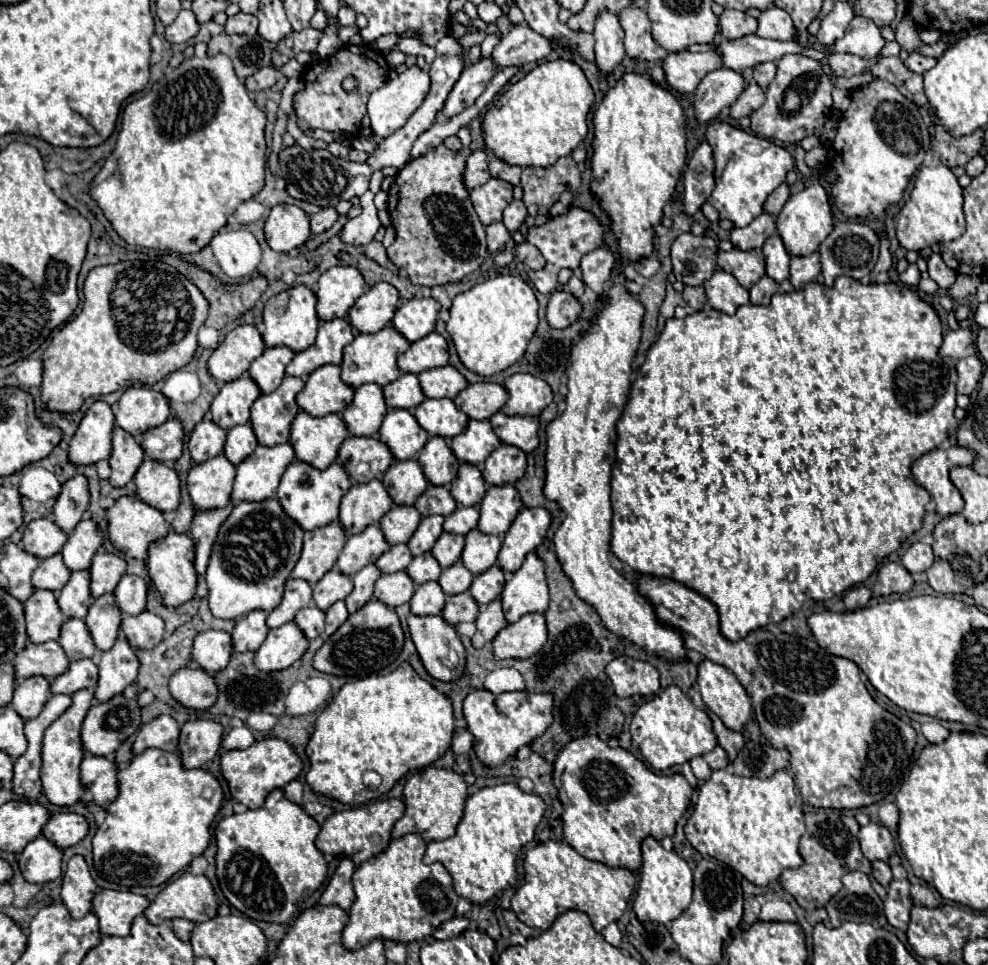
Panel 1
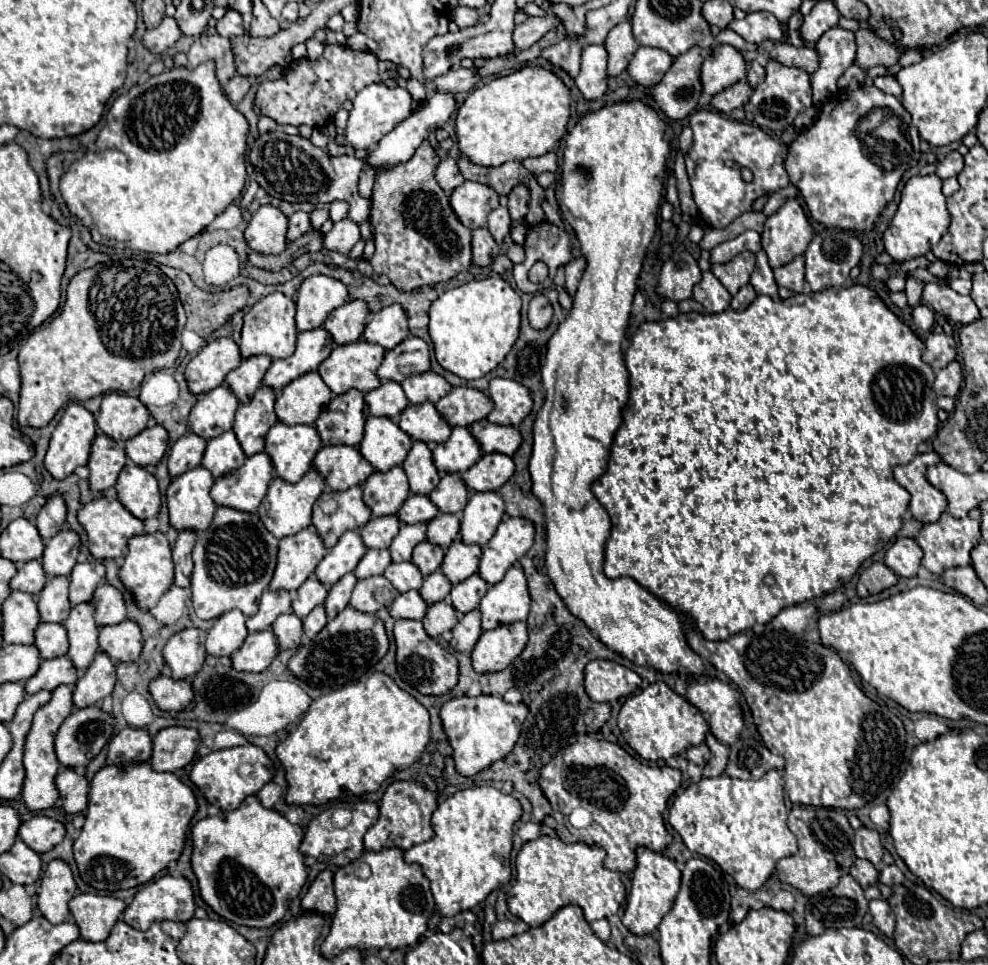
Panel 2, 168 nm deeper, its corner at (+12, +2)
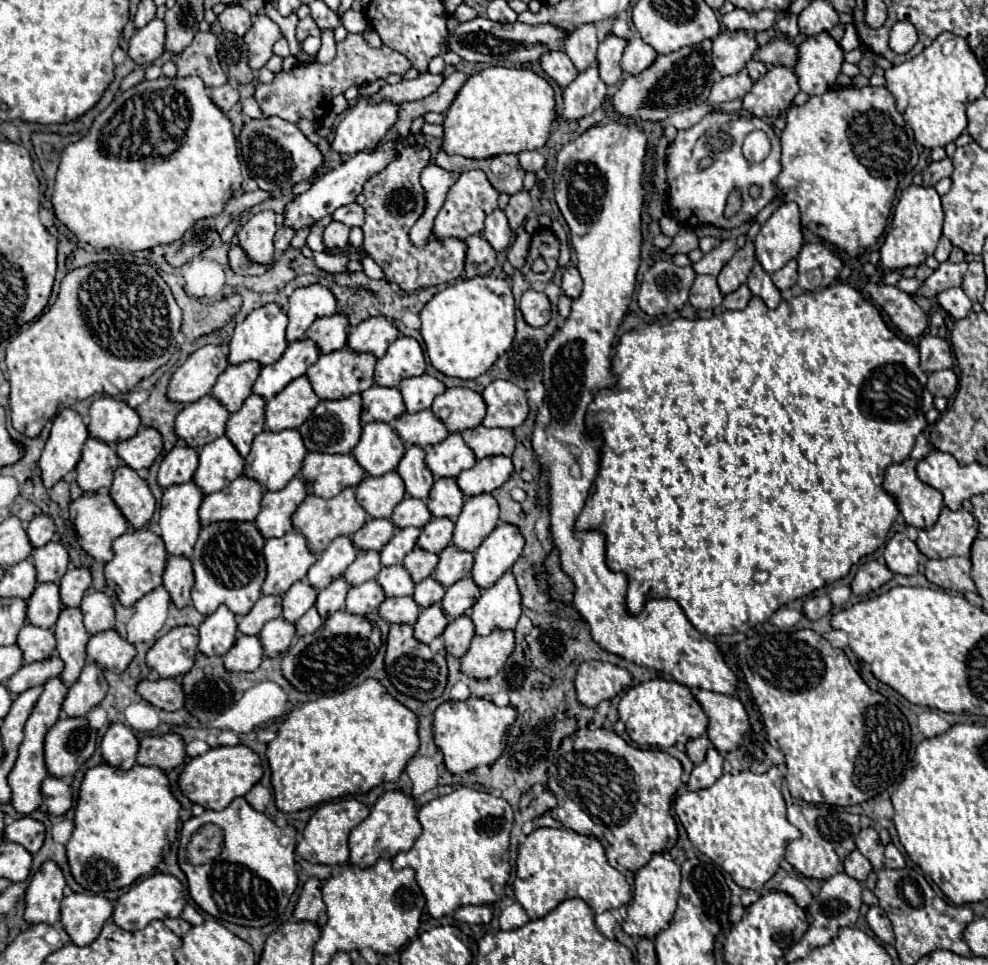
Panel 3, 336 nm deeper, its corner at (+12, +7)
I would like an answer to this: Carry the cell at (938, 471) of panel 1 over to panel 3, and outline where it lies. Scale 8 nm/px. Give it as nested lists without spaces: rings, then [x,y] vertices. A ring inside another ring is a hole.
[[[908,457],[906,461],[902,463],[894,463],[886,469],[886,481],[884,481],[884,489],[888,493],[892,493],[898,501],[898,509],[900,513],[904,515],[906,523],[912,525],[912,527],[918,527],[918,529],[924,529],[924,527],[932,527],[940,515],[940,509],[944,505],[944,499],[942,499],[942,493],[926,483],[922,483],[916,475],[916,465],[918,461]]]

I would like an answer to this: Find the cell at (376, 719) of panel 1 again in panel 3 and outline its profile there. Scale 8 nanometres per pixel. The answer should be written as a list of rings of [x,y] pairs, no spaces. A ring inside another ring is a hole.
[[[378,679],[321,695],[292,709],[276,739],[268,743],[276,807],[292,813],[342,795],[368,793],[384,781],[398,781],[418,747],[418,715],[396,701]]]

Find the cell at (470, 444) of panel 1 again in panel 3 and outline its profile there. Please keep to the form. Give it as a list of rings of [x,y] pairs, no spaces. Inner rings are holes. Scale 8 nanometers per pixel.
[[[450,433],[442,443],[426,447],[426,465],[434,477],[458,477],[460,471],[474,467],[476,457],[460,433]]]

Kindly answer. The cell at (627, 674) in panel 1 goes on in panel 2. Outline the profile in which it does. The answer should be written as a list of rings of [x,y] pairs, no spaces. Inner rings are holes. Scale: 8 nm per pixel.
[[[594,660],[584,668],[584,688],[592,702],[612,702],[640,688],[640,676],[612,660]]]

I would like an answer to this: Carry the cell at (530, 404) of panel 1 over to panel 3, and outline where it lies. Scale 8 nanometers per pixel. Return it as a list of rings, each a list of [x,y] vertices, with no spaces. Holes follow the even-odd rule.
[[[496,379],[484,391],[482,397],[488,405],[488,413],[482,421],[484,427],[514,429],[524,423],[528,415],[526,393],[512,381]]]

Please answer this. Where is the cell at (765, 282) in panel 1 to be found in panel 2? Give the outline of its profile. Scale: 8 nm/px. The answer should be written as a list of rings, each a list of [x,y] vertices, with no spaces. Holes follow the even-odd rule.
[[[746,284],[744,288],[740,288],[740,292],[736,296],[732,296],[732,302],[730,302],[730,308],[732,310],[744,310],[748,308],[748,304],[752,304],[752,300],[756,298],[756,292],[750,284]]]

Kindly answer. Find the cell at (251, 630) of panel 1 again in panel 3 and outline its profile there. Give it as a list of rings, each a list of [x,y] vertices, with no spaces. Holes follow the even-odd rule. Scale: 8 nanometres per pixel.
[[[220,605],[206,621],[198,627],[200,631],[200,651],[204,655],[224,655],[238,637],[238,621],[236,615]]]

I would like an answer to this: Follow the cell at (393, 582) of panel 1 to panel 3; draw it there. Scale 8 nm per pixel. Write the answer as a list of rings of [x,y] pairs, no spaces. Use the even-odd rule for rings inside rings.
[[[370,579],[366,583],[350,587],[348,597],[346,597],[346,611],[356,613],[356,615],[366,615],[372,609],[378,609],[384,599],[386,595],[382,587],[374,579]]]

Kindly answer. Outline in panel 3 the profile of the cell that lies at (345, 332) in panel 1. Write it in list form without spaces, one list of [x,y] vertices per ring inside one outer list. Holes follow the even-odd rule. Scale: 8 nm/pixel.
[[[304,337],[300,341],[294,341],[288,345],[288,349],[284,351],[284,355],[272,363],[272,365],[264,365],[256,383],[254,383],[254,393],[264,397],[266,401],[272,399],[274,395],[278,395],[292,379],[300,377],[306,373],[306,369],[316,363],[316,359],[320,357],[318,345]]]

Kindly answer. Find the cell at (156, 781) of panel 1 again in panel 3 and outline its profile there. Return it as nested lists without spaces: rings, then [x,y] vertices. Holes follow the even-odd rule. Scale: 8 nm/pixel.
[[[100,763],[86,771],[78,803],[76,803],[76,829],[66,843],[68,863],[74,879],[92,893],[104,893],[110,889],[122,889],[132,885],[136,879],[150,875],[160,861],[170,853],[172,843],[178,835],[182,805],[170,791],[170,779],[160,767],[134,765],[128,771]]]

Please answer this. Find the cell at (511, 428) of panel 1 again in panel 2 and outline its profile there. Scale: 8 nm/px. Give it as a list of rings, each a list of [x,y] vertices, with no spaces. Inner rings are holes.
[[[480,420],[474,422],[470,428],[472,428],[472,436],[480,440],[480,450],[484,454],[500,452],[512,456],[522,442],[522,436],[514,426],[500,426],[500,424],[490,424],[488,420]]]

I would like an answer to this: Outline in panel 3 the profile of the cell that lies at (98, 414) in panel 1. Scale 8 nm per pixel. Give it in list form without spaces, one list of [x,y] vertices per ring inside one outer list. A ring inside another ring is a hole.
[[[68,407],[60,409],[40,457],[44,487],[54,487],[68,471],[78,465],[86,439],[88,427],[84,425],[80,413]]]

